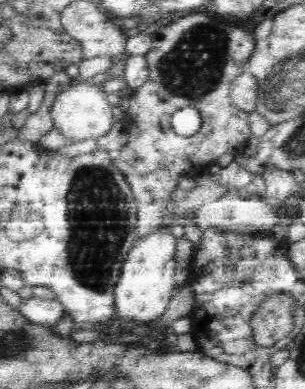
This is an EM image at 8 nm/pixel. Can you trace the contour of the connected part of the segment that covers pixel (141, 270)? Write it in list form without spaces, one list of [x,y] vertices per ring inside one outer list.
[[[158,228],[152,234],[136,239],[126,255],[121,275],[114,286],[117,314],[137,324],[156,323],[166,313],[174,295],[176,274],[176,238],[170,228]]]

